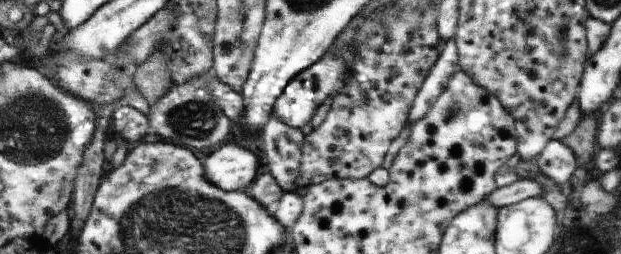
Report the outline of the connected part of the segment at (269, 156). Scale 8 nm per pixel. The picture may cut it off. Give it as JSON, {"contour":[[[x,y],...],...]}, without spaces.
{"contour":[[[276,120],[264,123],[258,136],[264,144],[259,153],[261,169],[270,174],[284,193],[297,194],[299,184],[296,180],[305,136],[300,129],[278,124]]]}

